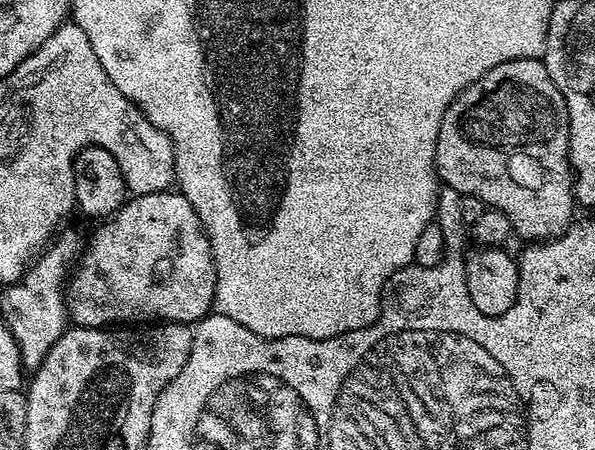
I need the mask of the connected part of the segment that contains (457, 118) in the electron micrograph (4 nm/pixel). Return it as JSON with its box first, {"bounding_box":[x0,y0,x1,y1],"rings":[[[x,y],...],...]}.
{"bounding_box":[436,57,574,243],"rings":[[[523,57],[522,59],[510,59],[506,63],[498,63],[498,67],[494,67],[490,71],[486,71],[482,76],[477,79],[474,83],[470,83],[465,87],[462,92],[456,96],[455,99],[450,103],[450,107],[446,111],[446,115],[442,115],[442,127],[438,127],[438,143],[436,144],[436,175],[437,178],[443,184],[449,185],[455,191],[458,191],[463,196],[466,197],[477,197],[482,199],[484,206],[490,209],[497,209],[502,211],[502,215],[506,215],[506,219],[510,219],[512,224],[512,232],[518,238],[525,237],[523,240],[528,243],[539,243],[541,241],[549,240],[553,237],[559,237],[561,233],[565,233],[568,230],[569,225],[573,224],[574,216],[572,217],[572,209],[574,210],[574,194],[572,191],[572,178],[574,176],[572,171],[572,164],[568,162],[568,112],[566,111],[566,99],[562,99],[562,91],[558,91],[558,87],[554,82],[548,78],[548,72],[544,66],[543,60],[537,59],[535,57]]]}

